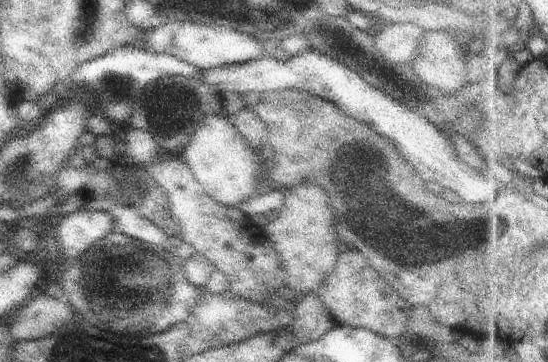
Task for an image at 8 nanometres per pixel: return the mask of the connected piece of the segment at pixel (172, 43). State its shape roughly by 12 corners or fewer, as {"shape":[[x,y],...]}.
{"shape":[[171,21],[147,32],[145,52],[199,70],[253,61],[255,37],[223,25]]}

